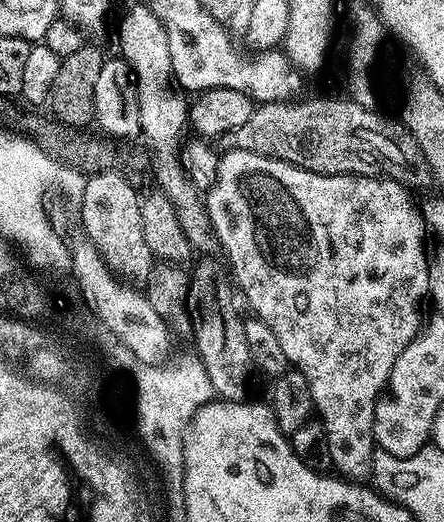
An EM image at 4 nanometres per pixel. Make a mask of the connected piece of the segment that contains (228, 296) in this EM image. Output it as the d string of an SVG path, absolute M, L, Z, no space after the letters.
M203 259L196 269L190 270L191 287L187 309L191 315L193 340L195 339L193 349L204 361L214 396L225 401L242 401L248 396L247 380L253 374L243 325L245 321L243 317L239 318L239 313L235 310L237 293L229 280L228 270L211 260L215 259Z

